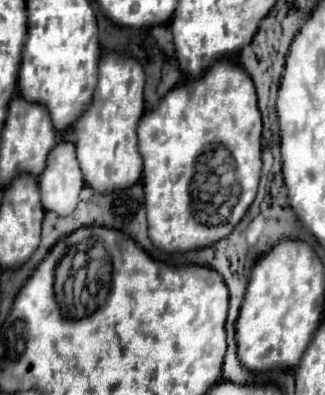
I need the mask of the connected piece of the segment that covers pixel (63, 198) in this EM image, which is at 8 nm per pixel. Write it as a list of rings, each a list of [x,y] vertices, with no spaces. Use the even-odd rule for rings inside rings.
[[[59,143],[53,147],[47,159],[47,167],[39,177],[41,205],[45,211],[53,211],[65,217],[75,211],[79,191],[85,187],[83,175],[79,175],[77,155],[73,143]]]

